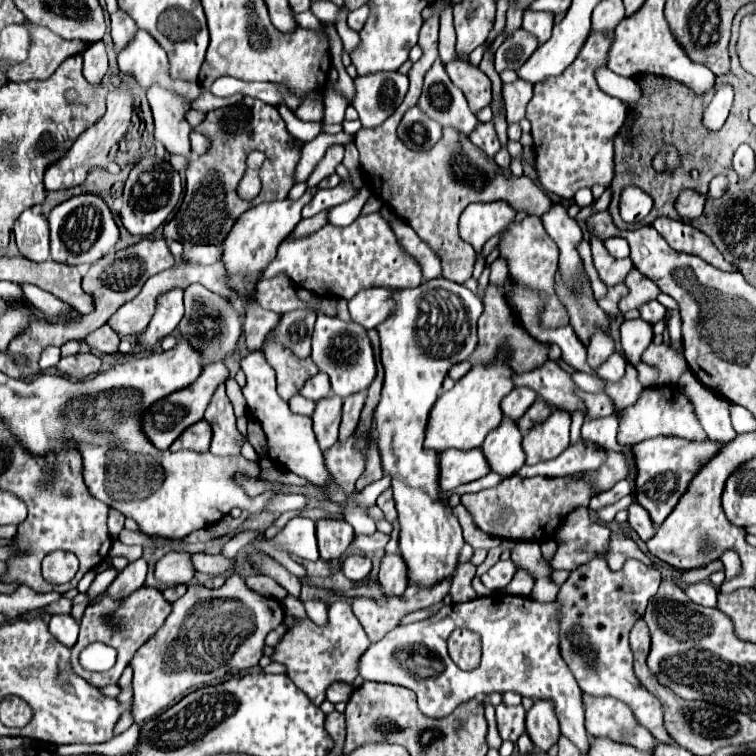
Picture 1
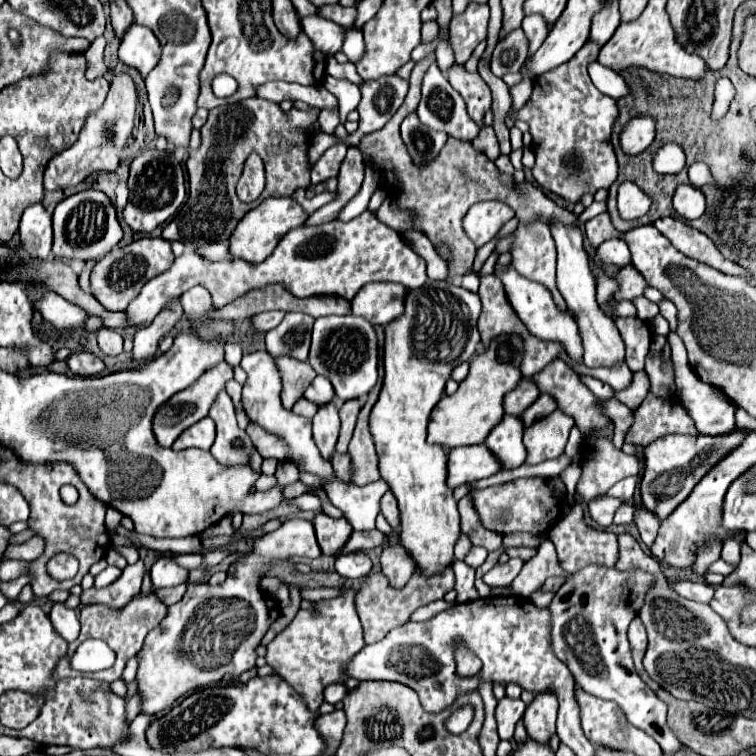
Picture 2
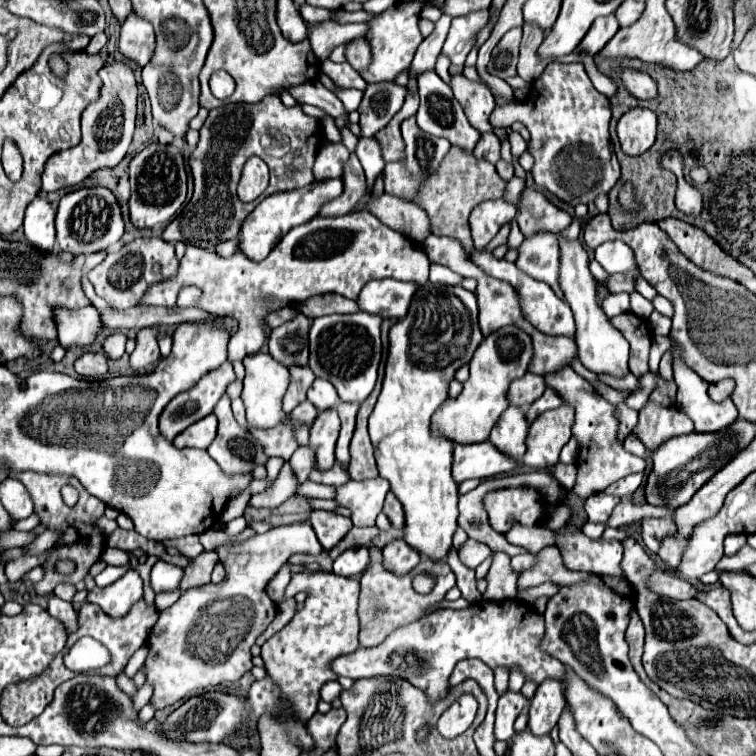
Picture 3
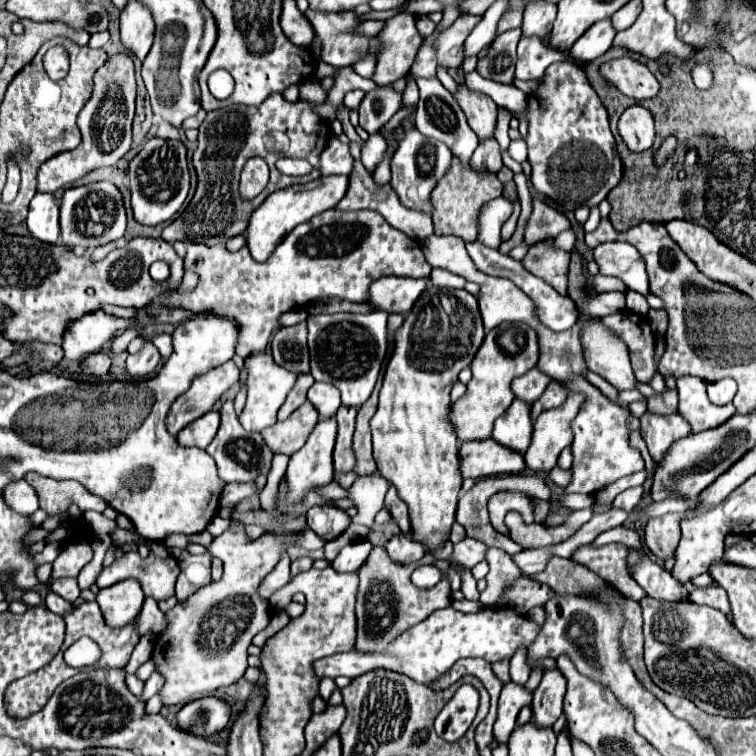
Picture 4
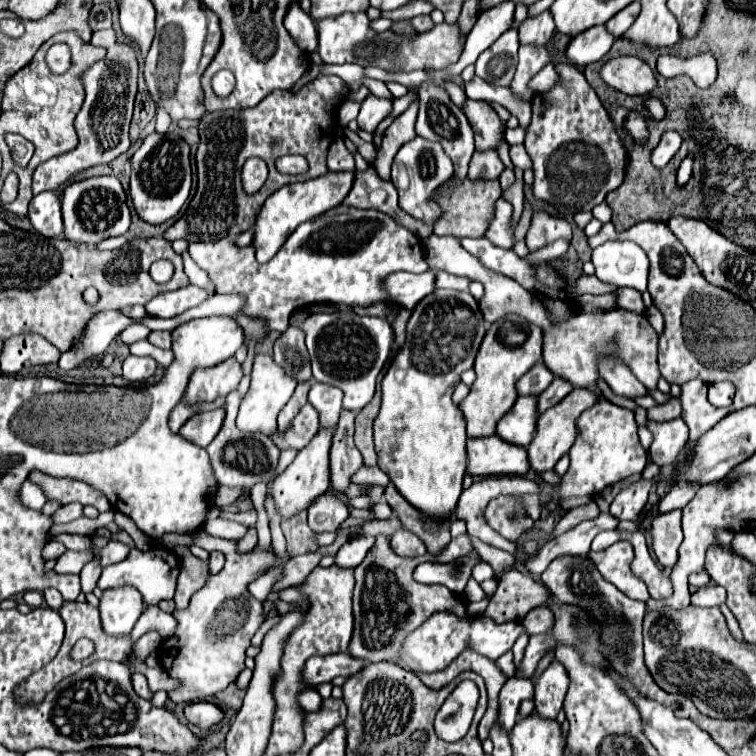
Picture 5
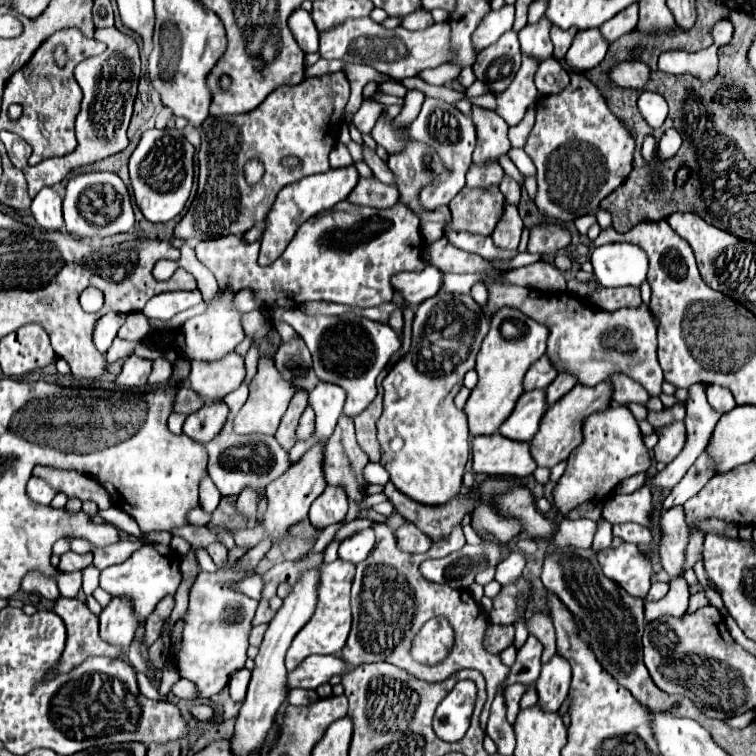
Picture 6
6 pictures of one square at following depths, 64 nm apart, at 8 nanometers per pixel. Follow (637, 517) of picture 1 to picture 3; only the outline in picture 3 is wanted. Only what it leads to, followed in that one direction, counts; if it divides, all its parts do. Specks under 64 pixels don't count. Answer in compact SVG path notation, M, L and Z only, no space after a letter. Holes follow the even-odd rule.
M644 518L642 520L642 540L650 552L658 552L660 540L666 534L676 532L676 526L670 518Z

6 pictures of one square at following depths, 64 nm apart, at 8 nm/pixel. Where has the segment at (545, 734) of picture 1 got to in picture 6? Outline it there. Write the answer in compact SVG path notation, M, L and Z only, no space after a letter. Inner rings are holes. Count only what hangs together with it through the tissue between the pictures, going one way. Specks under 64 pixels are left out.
M554 656L548 664L542 666L534 688L538 692L538 706L544 712L558 712L570 688L568 662L562 656Z

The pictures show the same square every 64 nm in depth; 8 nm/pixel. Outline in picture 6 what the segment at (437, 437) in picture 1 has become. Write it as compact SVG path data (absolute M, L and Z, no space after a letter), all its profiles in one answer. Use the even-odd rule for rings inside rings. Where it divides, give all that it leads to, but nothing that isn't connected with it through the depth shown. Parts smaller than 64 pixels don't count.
M502 308L490 320L490 332L484 338L476 358L478 384L464 406L464 412L468 416L470 436L488 436L498 432L500 424L512 414L516 400L524 392L522 380L526 370L546 352L546 338L548 338L548 330L542 324L528 320L528 316L512 308ZM506 324L512 324L510 332L506 332Z

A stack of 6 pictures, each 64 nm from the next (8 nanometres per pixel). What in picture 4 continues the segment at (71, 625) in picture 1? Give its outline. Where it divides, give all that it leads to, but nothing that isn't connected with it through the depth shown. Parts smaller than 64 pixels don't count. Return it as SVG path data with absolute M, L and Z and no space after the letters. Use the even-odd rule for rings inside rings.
M48 592L48 596L46 596L46 608L48 608L50 612L58 614L58 616L66 616L66 614L72 612L72 604L66 602L64 598L60 598L60 596L54 594L54 592Z

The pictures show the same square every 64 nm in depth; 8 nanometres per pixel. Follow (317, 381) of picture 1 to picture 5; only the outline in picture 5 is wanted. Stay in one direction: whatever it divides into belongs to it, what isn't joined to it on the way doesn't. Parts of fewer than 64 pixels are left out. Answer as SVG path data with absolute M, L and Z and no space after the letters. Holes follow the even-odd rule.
M314 382L308 392L308 402L320 414L320 426L334 428L338 422L338 414L342 410L342 392L328 384Z

